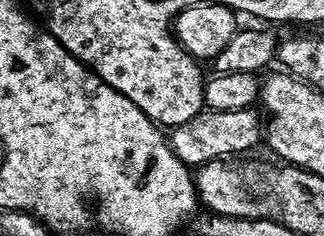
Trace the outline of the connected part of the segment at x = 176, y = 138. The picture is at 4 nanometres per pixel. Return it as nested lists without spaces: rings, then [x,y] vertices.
[[[255,107],[242,110],[205,110],[199,112],[190,122],[182,122],[171,129],[170,143],[174,154],[186,165],[199,166],[212,160],[240,158],[266,136],[266,124]]]

